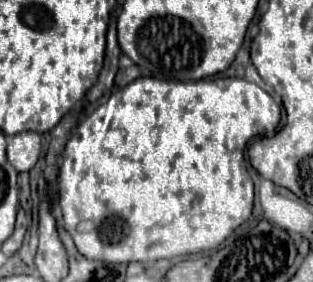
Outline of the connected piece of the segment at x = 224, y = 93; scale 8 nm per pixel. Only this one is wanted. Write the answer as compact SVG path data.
M254 66L246 68L244 78L216 75L198 81L183 82L179 80L160 80L154 77L141 77L128 84L126 88L114 92L110 100L98 106L92 114L88 114L72 132L66 142L62 154L62 166L58 174L58 196L64 218L66 232L74 238L78 252L90 260L102 260L110 264L126 264L126 262L148 262L148 260L170 260L176 256L198 254L204 250L214 250L220 246L240 224L244 224L252 214L254 202L254 184L244 168L244 150L250 138L254 136L272 136L280 122L280 106L272 100L272 96L258 86L262 80Z

